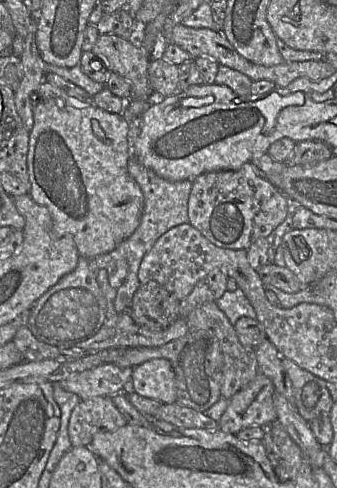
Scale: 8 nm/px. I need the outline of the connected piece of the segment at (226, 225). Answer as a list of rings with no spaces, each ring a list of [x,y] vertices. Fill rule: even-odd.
[[[250,162],[237,170],[201,174],[192,184],[189,223],[222,248],[247,250],[257,239],[269,237],[290,213],[290,200]]]

